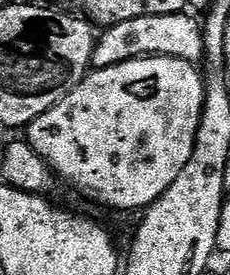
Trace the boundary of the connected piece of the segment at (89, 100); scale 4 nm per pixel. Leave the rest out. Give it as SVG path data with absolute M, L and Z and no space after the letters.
M148 57L147 59L133 59L132 61L124 61L120 65L112 65L111 67L100 67L91 70L82 80L80 85L76 85L76 89L72 89L72 93L68 97L64 97L52 109L48 109L40 117L36 117L30 122L29 127L25 128L25 138L32 145L32 149L36 149L36 153L40 153L40 157L44 157L46 164L54 170L55 176L59 180L62 179L66 183L71 183L80 194L86 199L91 199L94 203L99 203L102 207L111 207L114 211L138 211L152 206L168 189L168 185L172 185L172 181L176 181L176 177L180 177L180 169L184 169L184 165L188 165L188 161L192 157L192 149L196 145L196 133L200 129L200 117L204 109L204 97L206 96L206 85L204 82L203 72L188 61L180 61L176 57Z

